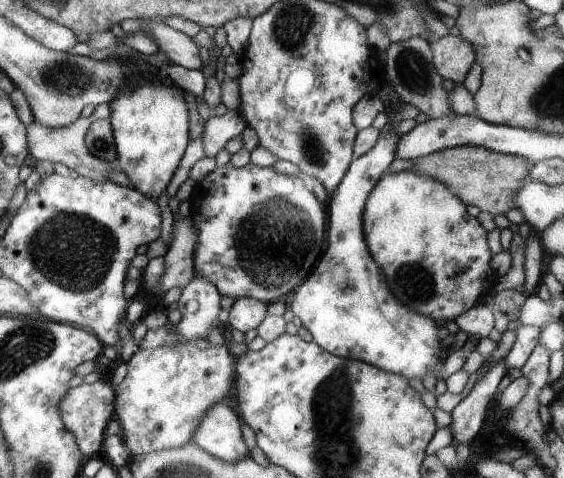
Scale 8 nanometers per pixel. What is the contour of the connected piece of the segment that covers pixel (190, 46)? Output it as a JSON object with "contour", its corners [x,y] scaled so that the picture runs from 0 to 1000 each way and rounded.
{"contour":[[[257,38],[220,42],[213,50],[223,71],[246,65],[261,69],[275,86],[282,105],[293,109],[303,132],[332,146],[358,146],[362,136],[355,123],[355,98],[339,77],[312,65],[293,48],[259,44]]]}

